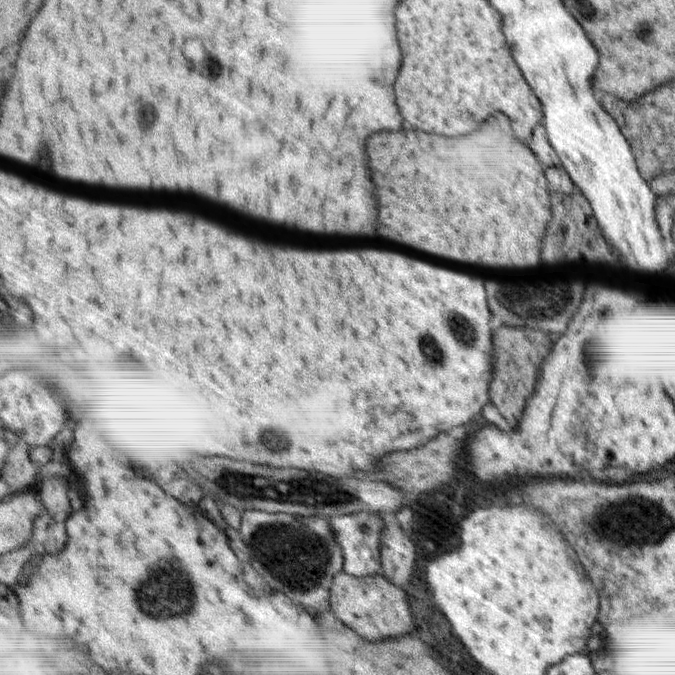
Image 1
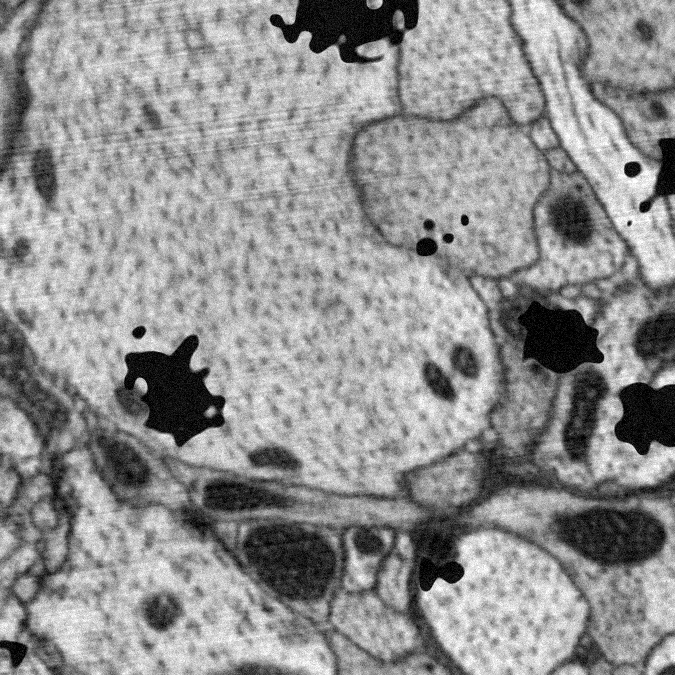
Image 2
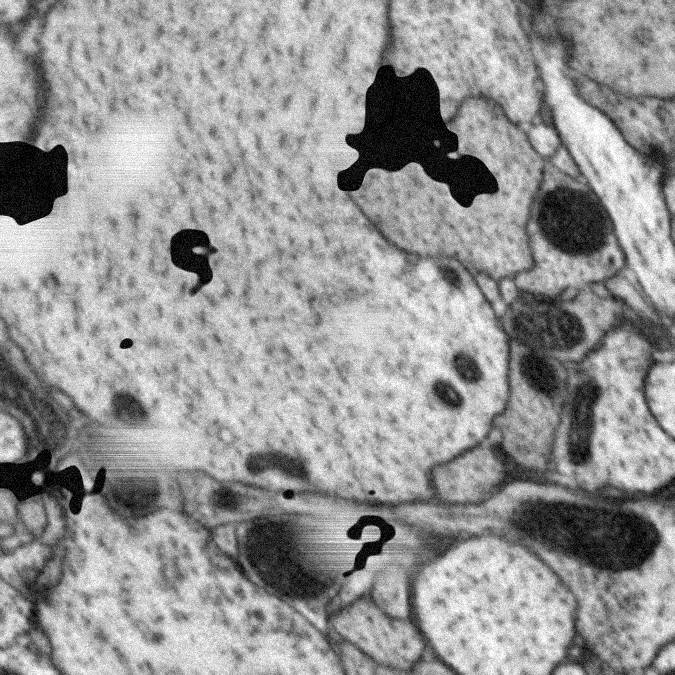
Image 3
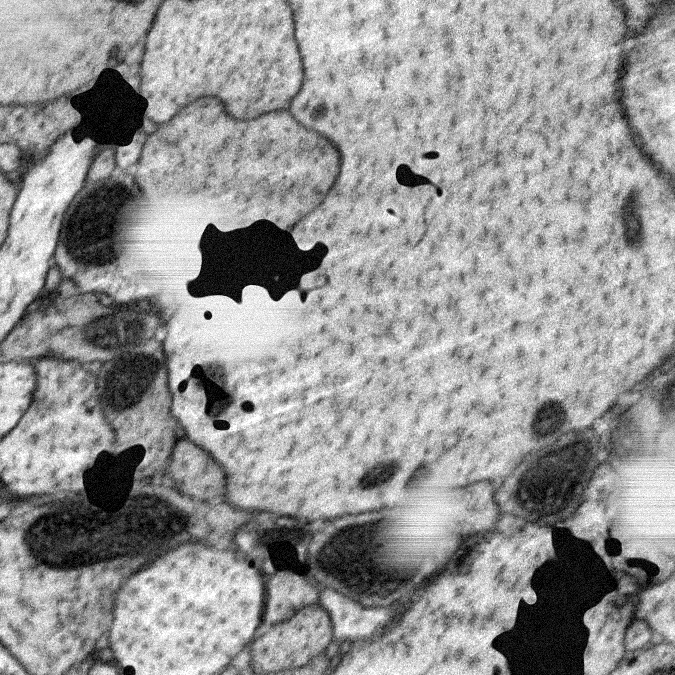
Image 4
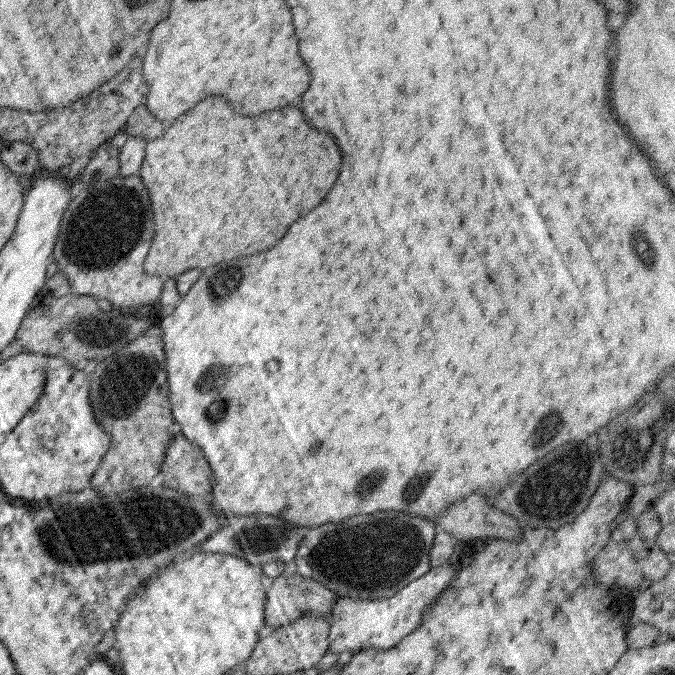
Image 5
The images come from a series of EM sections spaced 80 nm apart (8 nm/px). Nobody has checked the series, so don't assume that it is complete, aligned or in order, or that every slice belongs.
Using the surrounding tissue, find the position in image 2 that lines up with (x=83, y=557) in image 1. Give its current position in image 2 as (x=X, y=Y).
(x=82, y=565)

